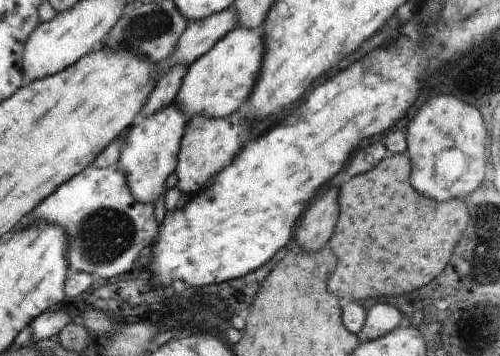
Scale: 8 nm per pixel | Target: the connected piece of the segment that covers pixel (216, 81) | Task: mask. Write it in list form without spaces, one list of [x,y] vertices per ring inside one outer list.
[[[235,27],[220,38],[207,53],[188,67],[183,77],[183,83],[175,99],[177,107],[185,115],[185,121],[191,121],[195,115],[222,118],[235,113],[249,99],[250,92],[257,83],[263,55],[265,43],[260,29],[249,31]]]

